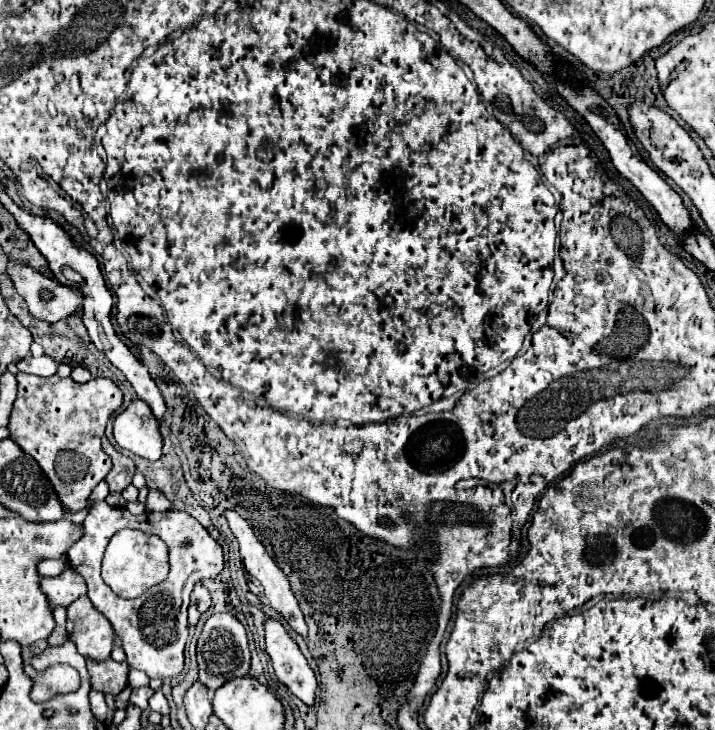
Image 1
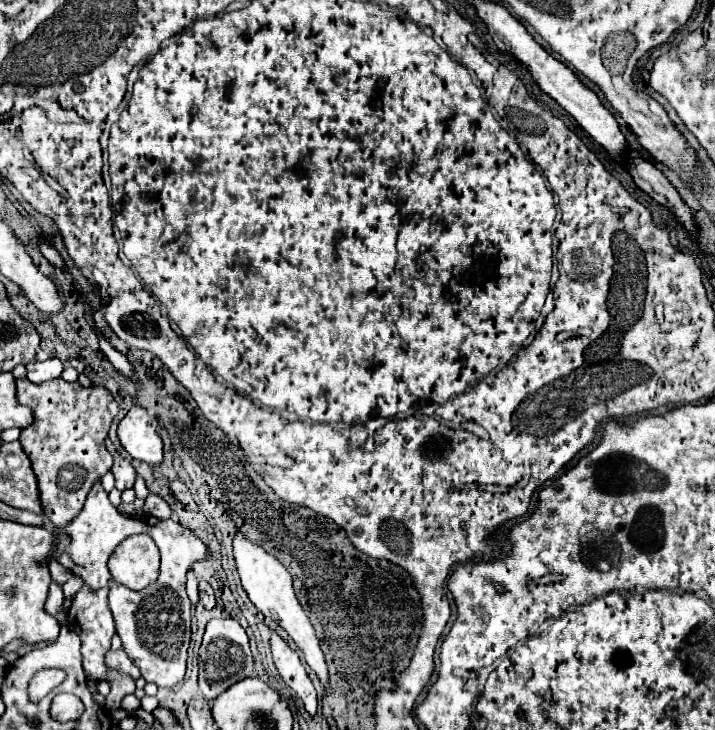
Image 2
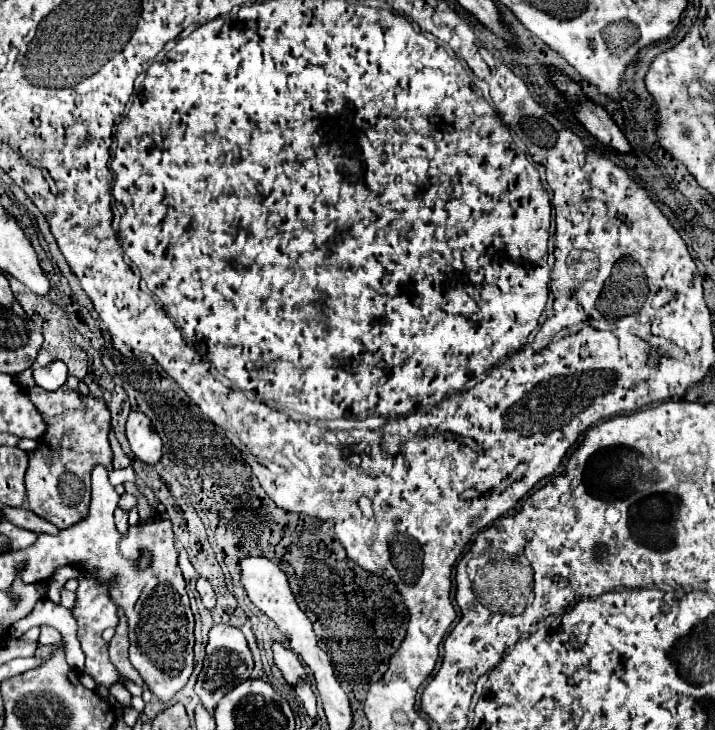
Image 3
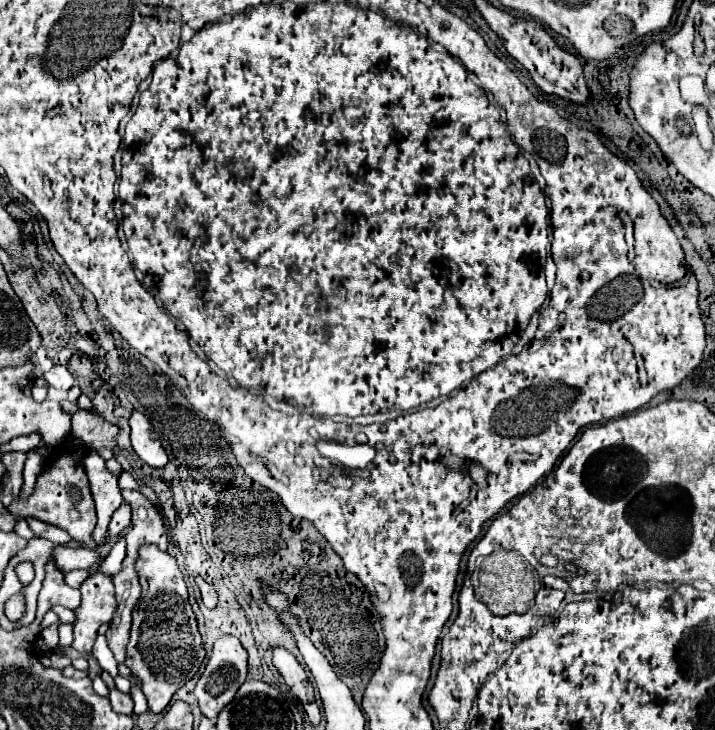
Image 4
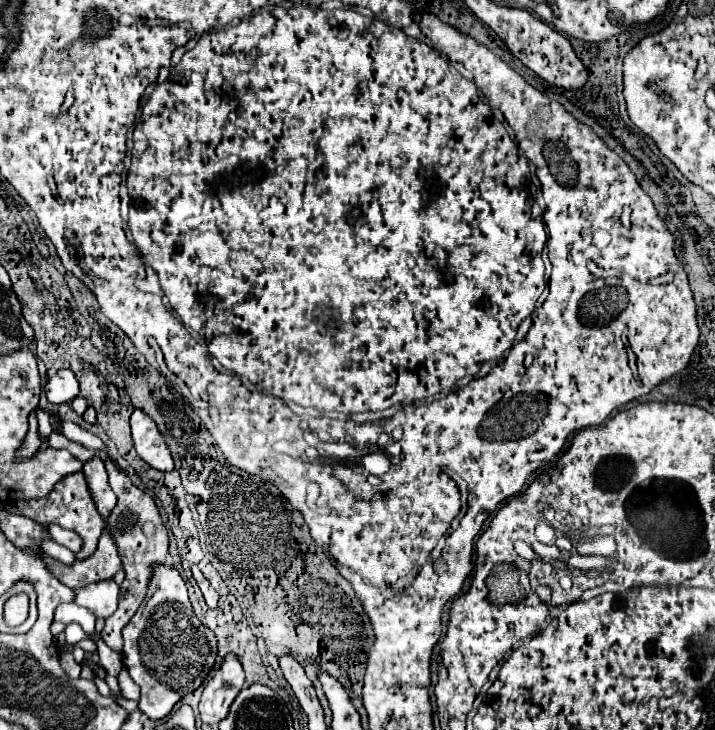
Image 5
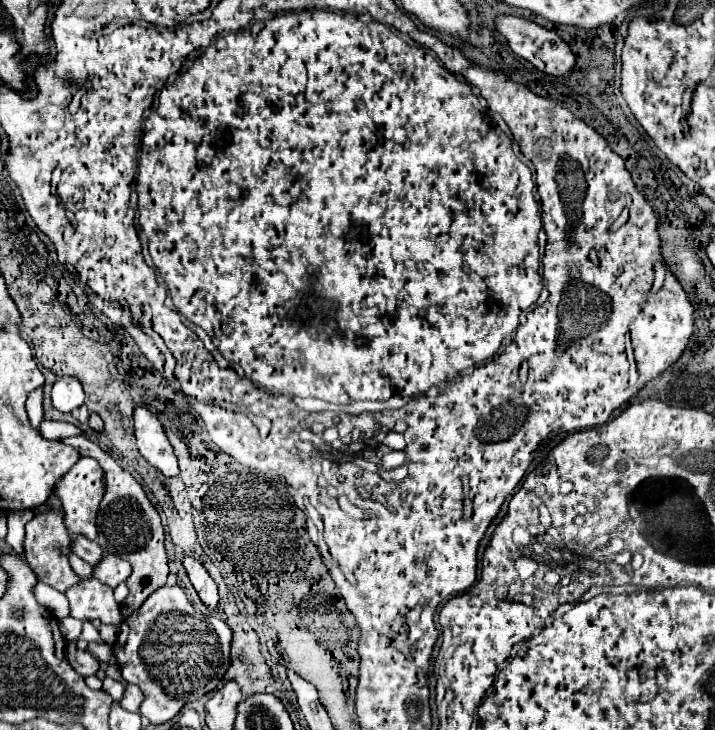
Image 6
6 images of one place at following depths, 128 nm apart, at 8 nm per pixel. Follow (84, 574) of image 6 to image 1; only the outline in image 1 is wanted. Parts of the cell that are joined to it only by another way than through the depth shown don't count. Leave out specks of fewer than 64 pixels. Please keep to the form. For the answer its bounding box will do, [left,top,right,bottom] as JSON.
[8,372,122,512]

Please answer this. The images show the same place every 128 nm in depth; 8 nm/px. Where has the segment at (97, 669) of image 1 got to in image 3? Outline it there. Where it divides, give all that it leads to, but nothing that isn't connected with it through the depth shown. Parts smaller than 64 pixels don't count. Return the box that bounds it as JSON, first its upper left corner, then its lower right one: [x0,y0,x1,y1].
[108,608,144,686]

